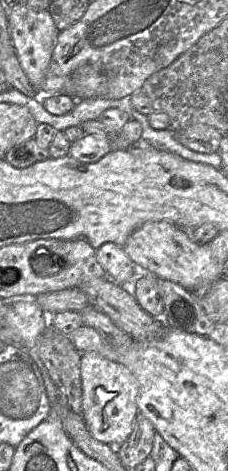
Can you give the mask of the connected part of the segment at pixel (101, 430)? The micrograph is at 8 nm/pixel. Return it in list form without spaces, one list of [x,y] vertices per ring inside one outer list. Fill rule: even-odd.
[[[81,353],[82,418],[91,436],[106,444],[123,444],[134,428],[138,414],[139,384],[124,365],[97,353]]]

